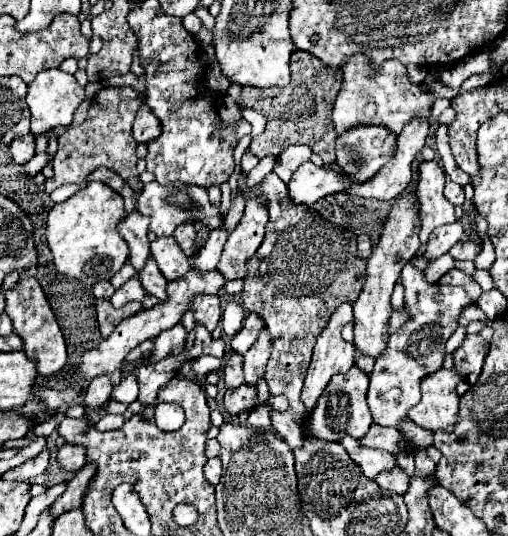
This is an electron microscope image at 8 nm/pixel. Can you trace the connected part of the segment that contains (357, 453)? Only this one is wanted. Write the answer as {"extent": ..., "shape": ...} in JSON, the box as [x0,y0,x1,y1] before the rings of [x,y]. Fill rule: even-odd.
{"extent":[341,438,397,482],"shape":[[[343,438],[341,444],[347,448],[349,456],[353,458],[355,464],[361,466],[363,474],[367,480],[375,482],[377,474],[393,470],[397,466],[397,458],[395,454],[389,454],[385,450],[373,450],[373,448],[365,448],[359,444],[359,440],[355,438]]]}

